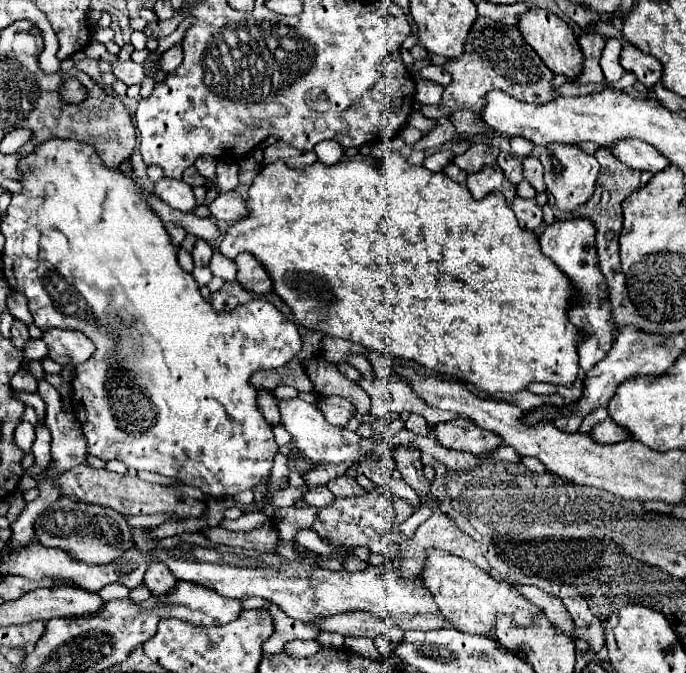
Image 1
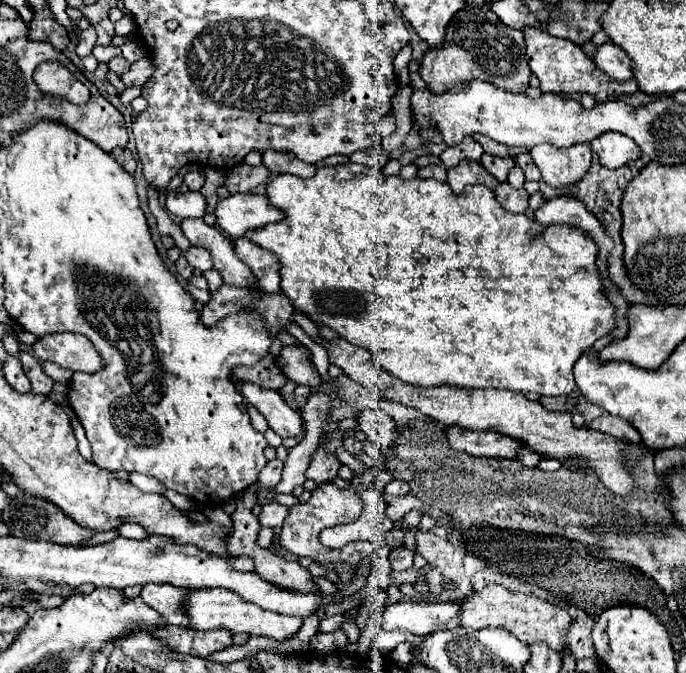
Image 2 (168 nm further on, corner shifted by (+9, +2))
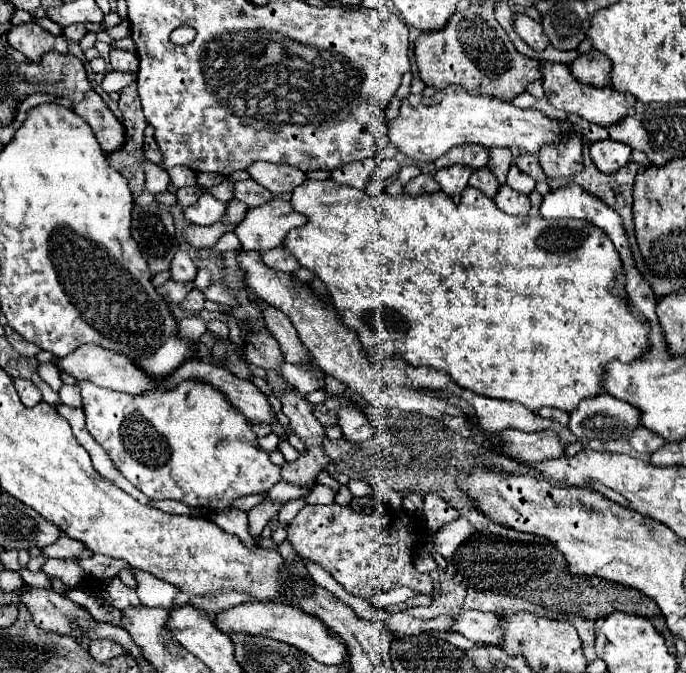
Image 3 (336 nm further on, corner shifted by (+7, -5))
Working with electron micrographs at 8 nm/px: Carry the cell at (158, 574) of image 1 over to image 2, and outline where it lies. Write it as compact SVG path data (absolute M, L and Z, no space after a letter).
M147 584L141 590L141 598L155 608L167 624L189 630L191 626L185 614L185 598L189 592L189 588L171 588L169 584Z

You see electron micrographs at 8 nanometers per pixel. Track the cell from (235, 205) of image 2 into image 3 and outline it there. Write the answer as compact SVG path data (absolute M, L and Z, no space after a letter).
M271 199L259 207L247 209L245 219L235 225L235 235L245 251L267 251L281 245L289 229L305 223L307 217L297 213L287 201Z

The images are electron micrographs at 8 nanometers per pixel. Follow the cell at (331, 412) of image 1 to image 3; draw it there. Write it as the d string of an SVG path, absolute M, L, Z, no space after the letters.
M267 499L259 505L255 505L251 511L249 511L249 531L253 537L257 537L263 527L279 513L279 509L283 507L283 501L273 501L273 499Z

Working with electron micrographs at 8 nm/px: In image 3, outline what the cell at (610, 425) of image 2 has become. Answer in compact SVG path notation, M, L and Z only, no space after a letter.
M635 427L635 429L631 431L631 435L629 435L629 443L631 443L631 447L633 447L635 451L639 451L639 453L649 453L649 455L663 447L663 439L657 437L657 435L653 435L653 433L647 431L645 427Z

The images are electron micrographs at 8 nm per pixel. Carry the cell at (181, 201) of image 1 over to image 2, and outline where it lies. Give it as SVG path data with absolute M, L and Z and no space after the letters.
M169 192L167 210L179 218L203 218L207 202L201 192Z

